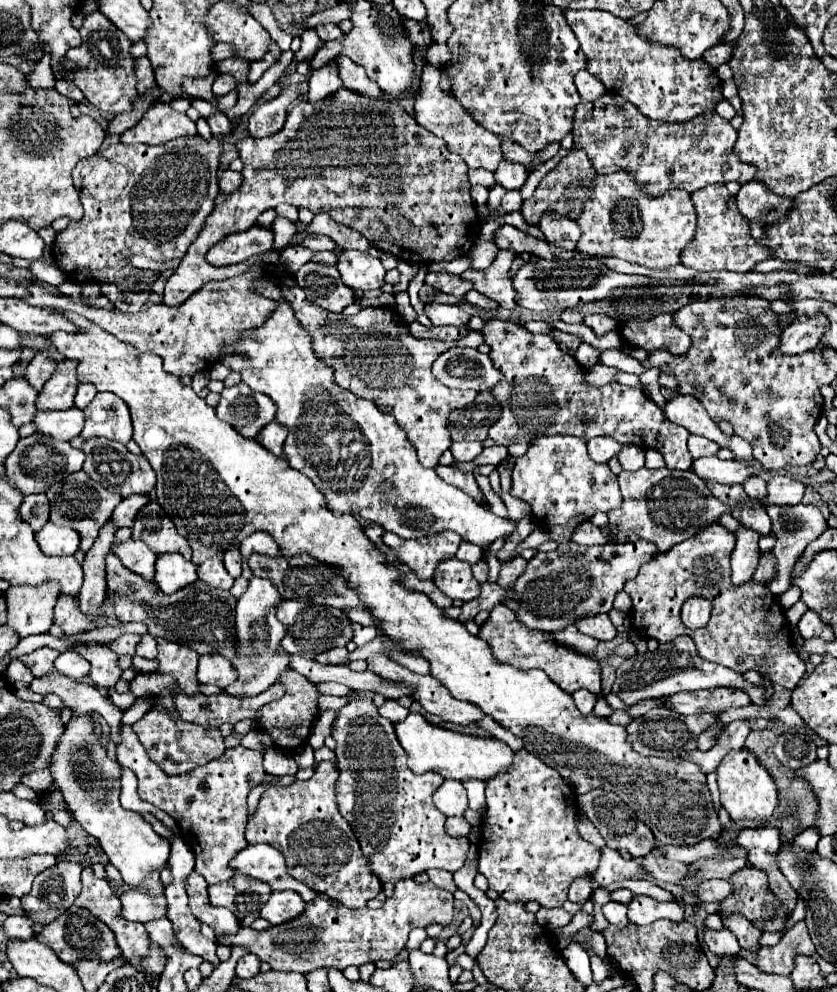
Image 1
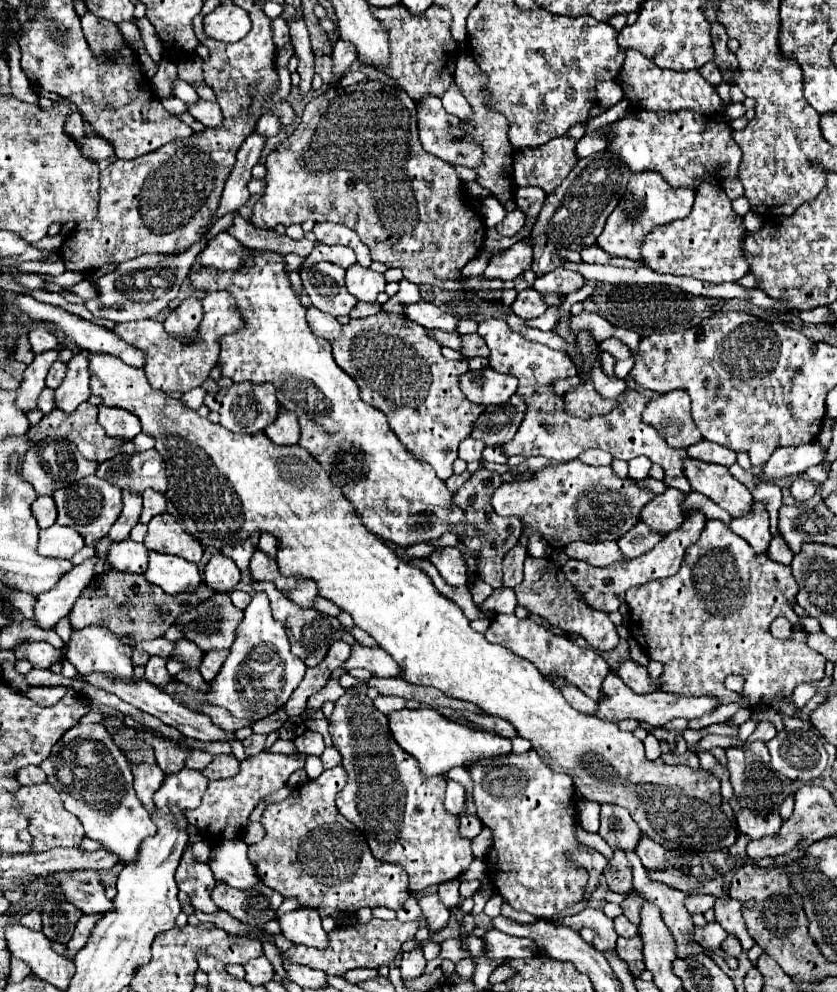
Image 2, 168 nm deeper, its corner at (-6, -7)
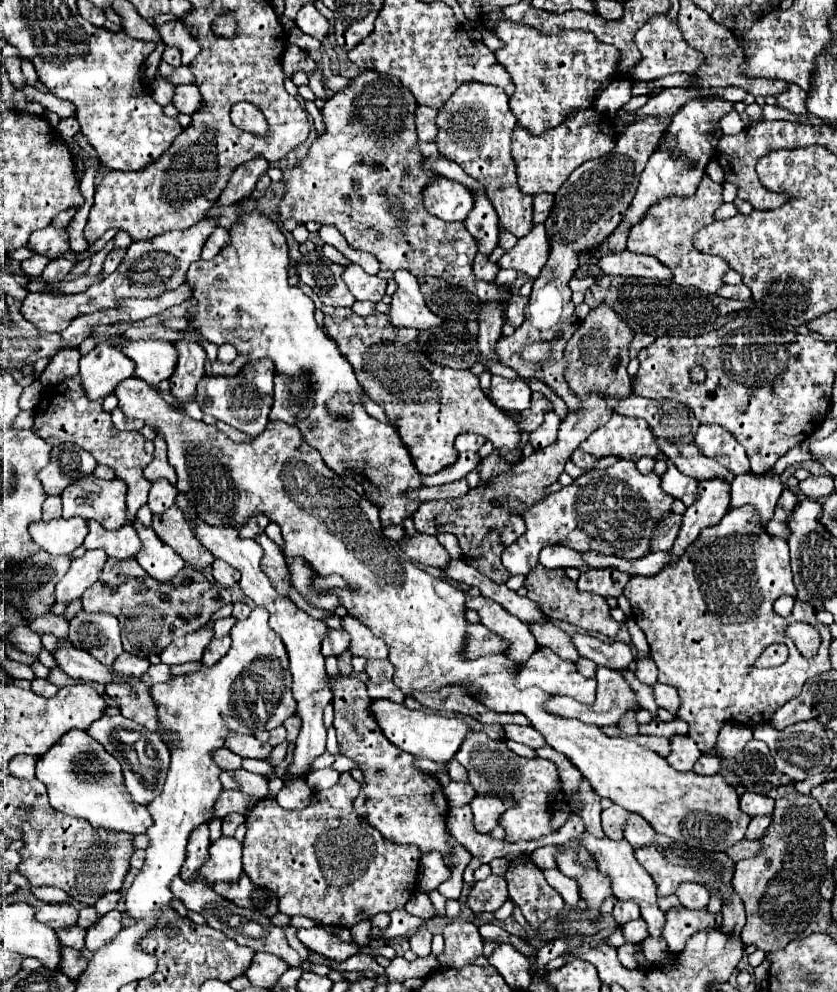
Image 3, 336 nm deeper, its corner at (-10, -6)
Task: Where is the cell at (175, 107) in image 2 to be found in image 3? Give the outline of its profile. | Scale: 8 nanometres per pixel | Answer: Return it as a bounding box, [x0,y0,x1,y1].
[151,78,175,106]

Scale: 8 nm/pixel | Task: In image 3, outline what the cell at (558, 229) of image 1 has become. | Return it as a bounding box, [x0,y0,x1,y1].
[597,252,671,280]

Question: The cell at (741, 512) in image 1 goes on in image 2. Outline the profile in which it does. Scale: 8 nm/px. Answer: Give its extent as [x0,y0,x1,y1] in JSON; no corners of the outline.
[683,457,753,517]

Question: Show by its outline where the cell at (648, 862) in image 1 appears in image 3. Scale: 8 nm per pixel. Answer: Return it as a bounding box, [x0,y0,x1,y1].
[625,814,655,848]

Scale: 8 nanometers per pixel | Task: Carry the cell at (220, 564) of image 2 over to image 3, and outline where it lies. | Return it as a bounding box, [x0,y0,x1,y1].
[213,560,239,586]

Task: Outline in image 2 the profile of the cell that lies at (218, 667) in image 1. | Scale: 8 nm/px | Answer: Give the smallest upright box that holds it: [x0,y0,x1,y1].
[201,649,229,683]

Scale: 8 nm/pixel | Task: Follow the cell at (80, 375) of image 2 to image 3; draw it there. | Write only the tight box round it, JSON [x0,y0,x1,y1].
[79,342,135,400]

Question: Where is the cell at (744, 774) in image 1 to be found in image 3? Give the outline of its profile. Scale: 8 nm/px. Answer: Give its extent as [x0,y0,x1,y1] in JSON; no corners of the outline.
[717,722,753,760]

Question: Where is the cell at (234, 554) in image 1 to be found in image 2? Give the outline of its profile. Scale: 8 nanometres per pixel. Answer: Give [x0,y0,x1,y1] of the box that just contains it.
[221,535,259,571]

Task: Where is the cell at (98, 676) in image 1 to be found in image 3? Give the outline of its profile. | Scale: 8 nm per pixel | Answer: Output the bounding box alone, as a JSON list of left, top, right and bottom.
[69,610,123,666]

